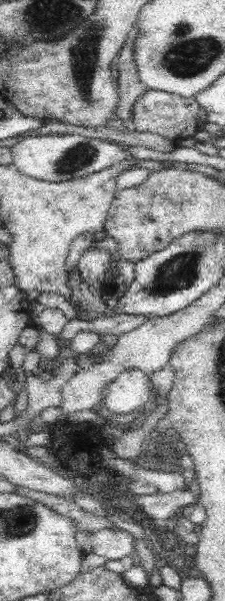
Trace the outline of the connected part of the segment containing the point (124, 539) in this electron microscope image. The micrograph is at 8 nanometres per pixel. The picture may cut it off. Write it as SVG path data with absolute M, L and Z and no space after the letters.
M113 528L90 533L92 551L107 561L134 556L133 536L128 532Z

